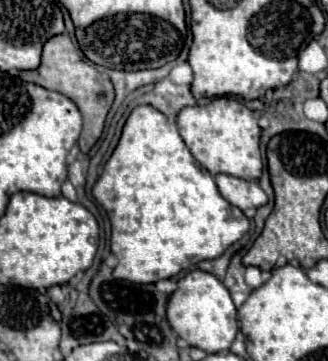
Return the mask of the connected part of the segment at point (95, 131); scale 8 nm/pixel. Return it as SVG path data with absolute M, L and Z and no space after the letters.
M66 32L58 34L58 36L52 36L44 44L40 68L30 70L30 72L20 72L20 78L24 78L24 82L44 86L46 90L56 90L56 92L72 98L72 102L76 102L76 106L78 106L78 110L82 112L82 118L84 118L84 128L82 128L82 134L78 138L78 146L84 154L88 154L90 148L102 136L106 114L108 114L108 110L114 102L112 82L106 80L102 76L102 72L98 72L98 68L88 62L88 58L84 58L84 54L72 44L72 40Z

